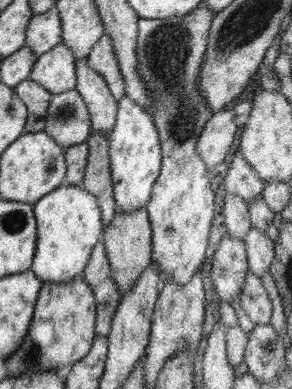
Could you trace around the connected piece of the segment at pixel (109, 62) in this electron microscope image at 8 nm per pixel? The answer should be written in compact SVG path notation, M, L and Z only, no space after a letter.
M105 33L89 51L87 64L108 83L114 99L118 102L125 96L126 86L120 73L110 36Z

